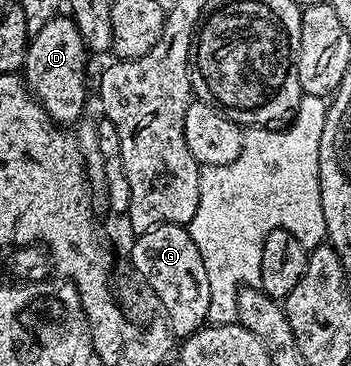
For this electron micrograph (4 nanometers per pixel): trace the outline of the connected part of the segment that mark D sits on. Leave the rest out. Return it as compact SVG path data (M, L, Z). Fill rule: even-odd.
M69 16L52 18L29 39L23 81L54 123L76 123L82 117L80 114L85 110L85 57L85 40L77 23Z

